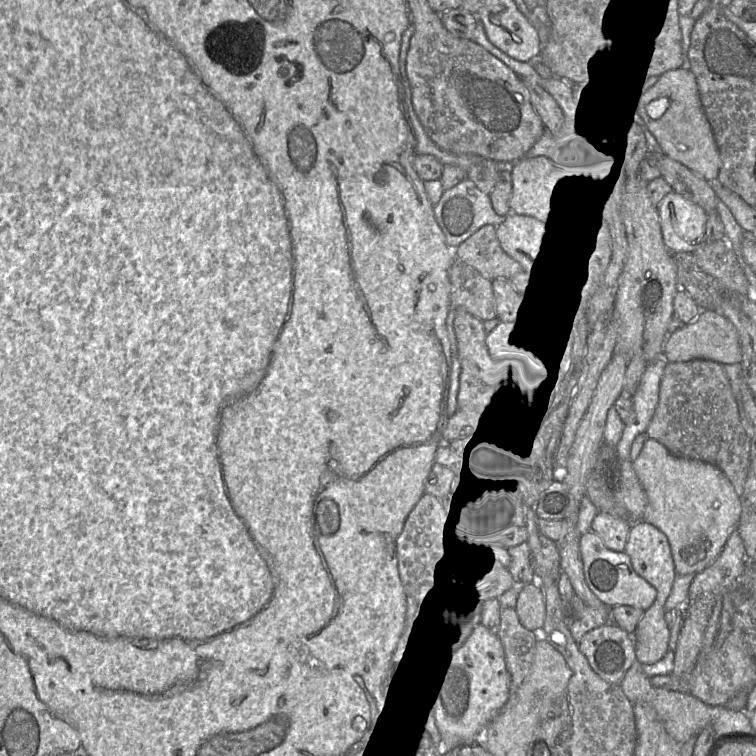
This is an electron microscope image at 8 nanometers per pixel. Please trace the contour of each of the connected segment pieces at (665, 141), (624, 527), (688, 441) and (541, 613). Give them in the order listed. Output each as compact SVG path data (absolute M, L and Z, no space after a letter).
M678 68L662 75L658 83L642 98L639 114L646 132L657 140L664 155L707 182L718 182L720 153L701 104L696 78L690 70Z
M599 511L591 523L590 530L602 539L608 549L624 552L631 524L627 519Z
M710 360L667 363L660 384L658 404L645 434L664 445L675 456L717 466L729 479L737 495L743 494L750 467L751 439L742 425L738 403L723 365Z
M536 582L526 585L517 593L514 610L524 628L537 633L541 631L545 619L545 602Z

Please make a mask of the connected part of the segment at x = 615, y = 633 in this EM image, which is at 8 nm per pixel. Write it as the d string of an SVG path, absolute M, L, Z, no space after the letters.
M613 622L587 632L578 642L578 647L592 670L612 685L620 685L636 660L632 634Z

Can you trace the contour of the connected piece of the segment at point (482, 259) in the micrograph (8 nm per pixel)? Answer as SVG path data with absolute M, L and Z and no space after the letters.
M484 225L463 241L454 250L457 259L477 270L484 278L494 280L496 278L511 279L516 273L525 267L506 254L500 246L494 225Z

